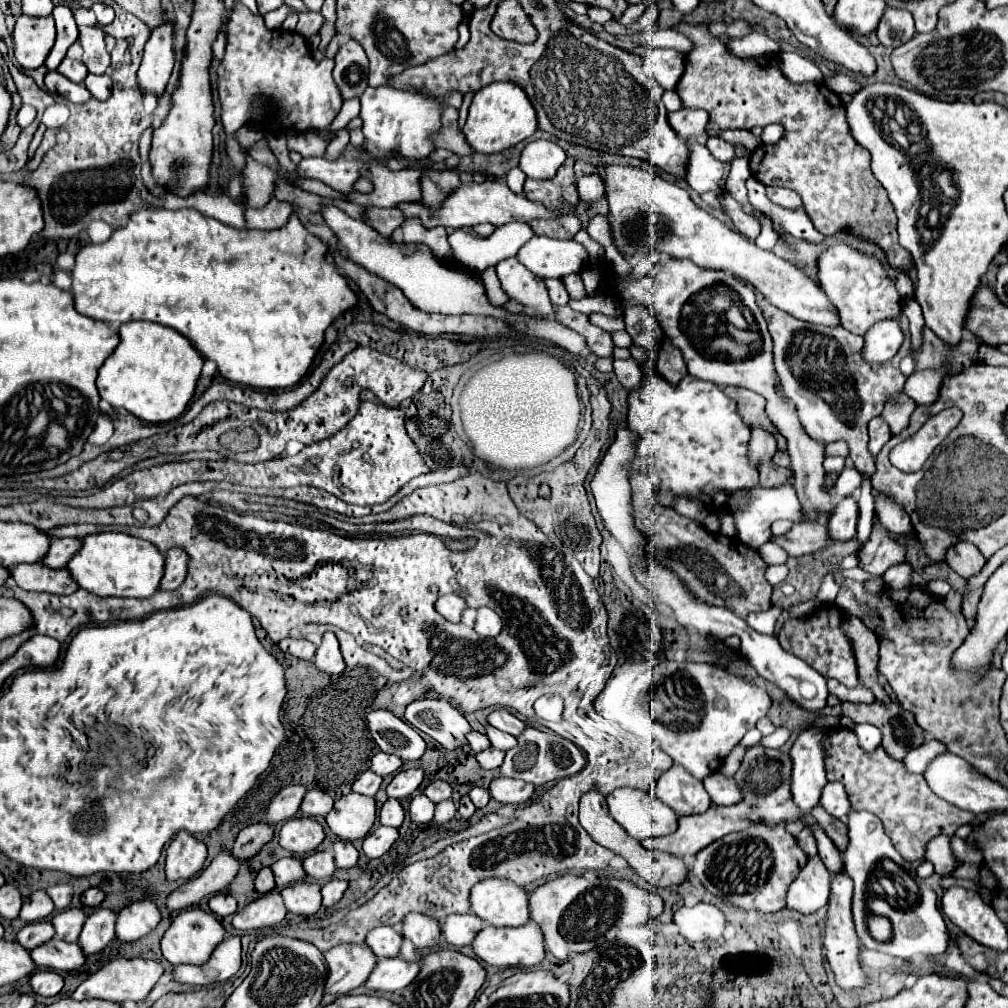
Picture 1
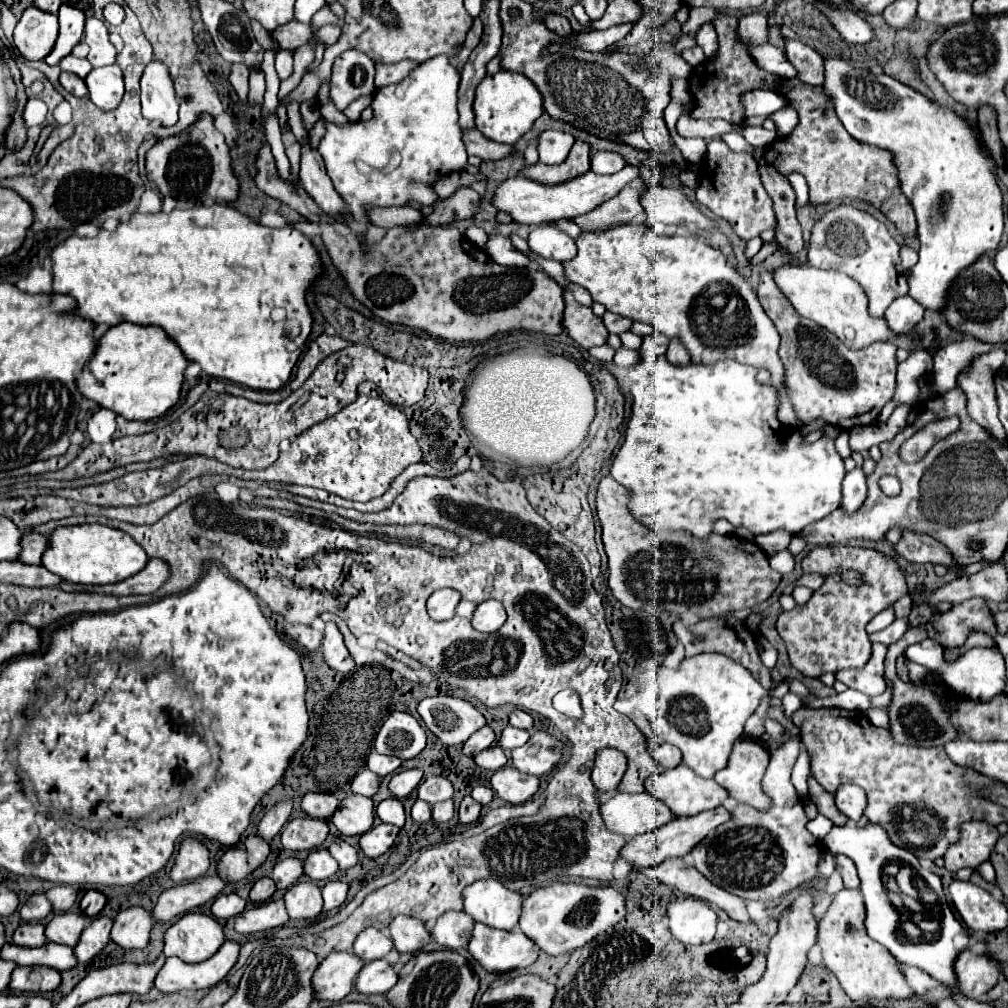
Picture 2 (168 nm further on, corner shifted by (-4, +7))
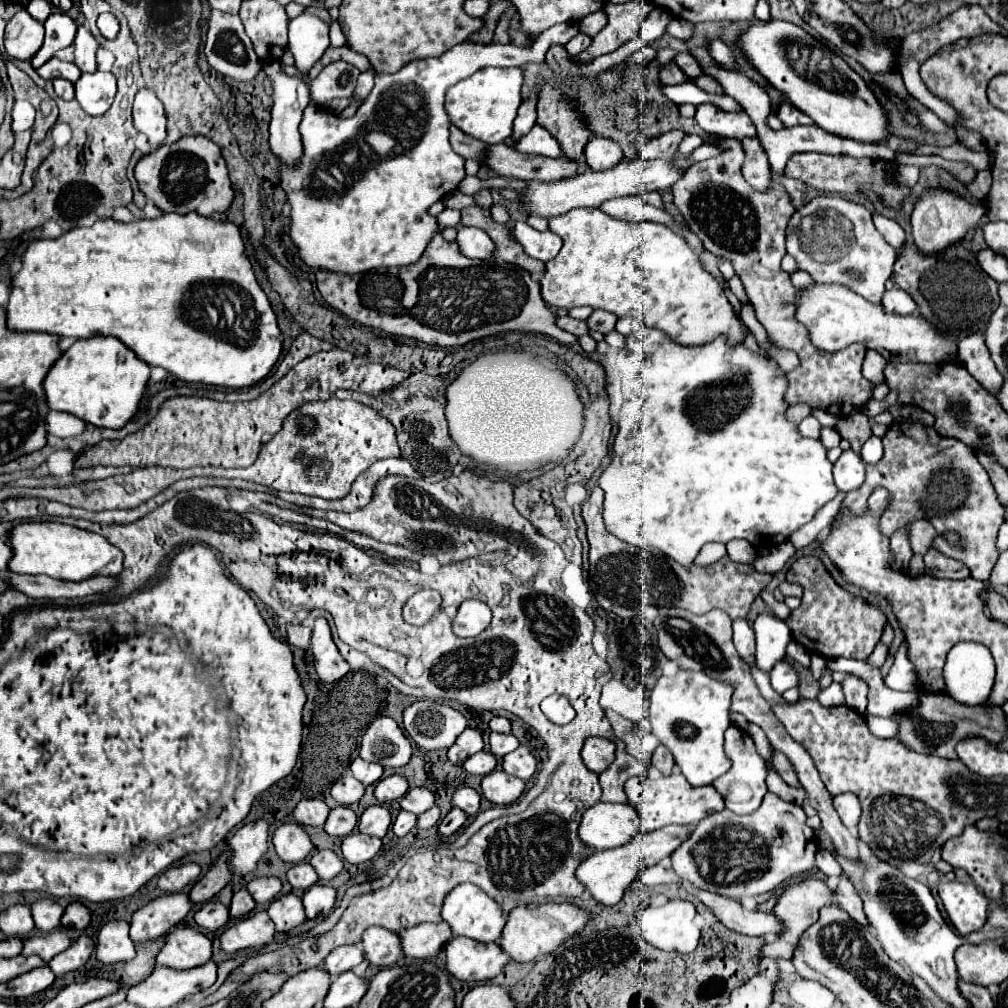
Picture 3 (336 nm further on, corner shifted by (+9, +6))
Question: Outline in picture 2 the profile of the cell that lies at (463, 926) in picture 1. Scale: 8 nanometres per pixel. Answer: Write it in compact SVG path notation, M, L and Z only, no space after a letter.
M464 910L446 912L434 922L430 932L438 944L442 944L450 950L458 950L470 942L470 932L472 932L474 924L476 922L472 920L472 916L466 914Z

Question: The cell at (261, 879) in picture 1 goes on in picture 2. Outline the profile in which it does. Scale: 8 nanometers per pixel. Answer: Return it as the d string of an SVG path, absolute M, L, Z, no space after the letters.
M264 876L264 878L260 878L260 880L254 884L254 888L250 890L250 900L254 900L254 902L266 902L266 900L272 898L274 892L276 892L274 880L268 878L268 876Z

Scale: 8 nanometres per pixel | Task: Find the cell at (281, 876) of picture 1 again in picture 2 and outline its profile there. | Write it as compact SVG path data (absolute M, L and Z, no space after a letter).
M294 856L284 858L272 870L272 880L276 882L276 888L280 888L280 890L290 888L302 876L304 876L304 862L298 860L298 858L294 858Z

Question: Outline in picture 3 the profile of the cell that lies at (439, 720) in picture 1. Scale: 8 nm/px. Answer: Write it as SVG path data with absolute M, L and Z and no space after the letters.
M421 699L403 711L403 727L421 749L435 751L449 749L465 731L467 721L449 705Z

